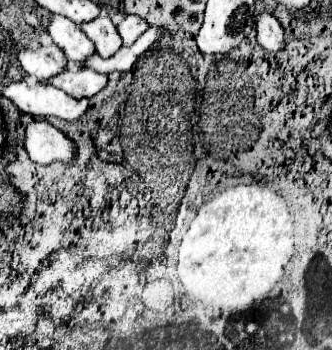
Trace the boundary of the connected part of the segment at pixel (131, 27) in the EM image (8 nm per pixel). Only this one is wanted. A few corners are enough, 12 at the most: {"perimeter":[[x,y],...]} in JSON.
{"perimeter":[[125,16],[117,28],[131,46],[149,28],[139,16]]}

